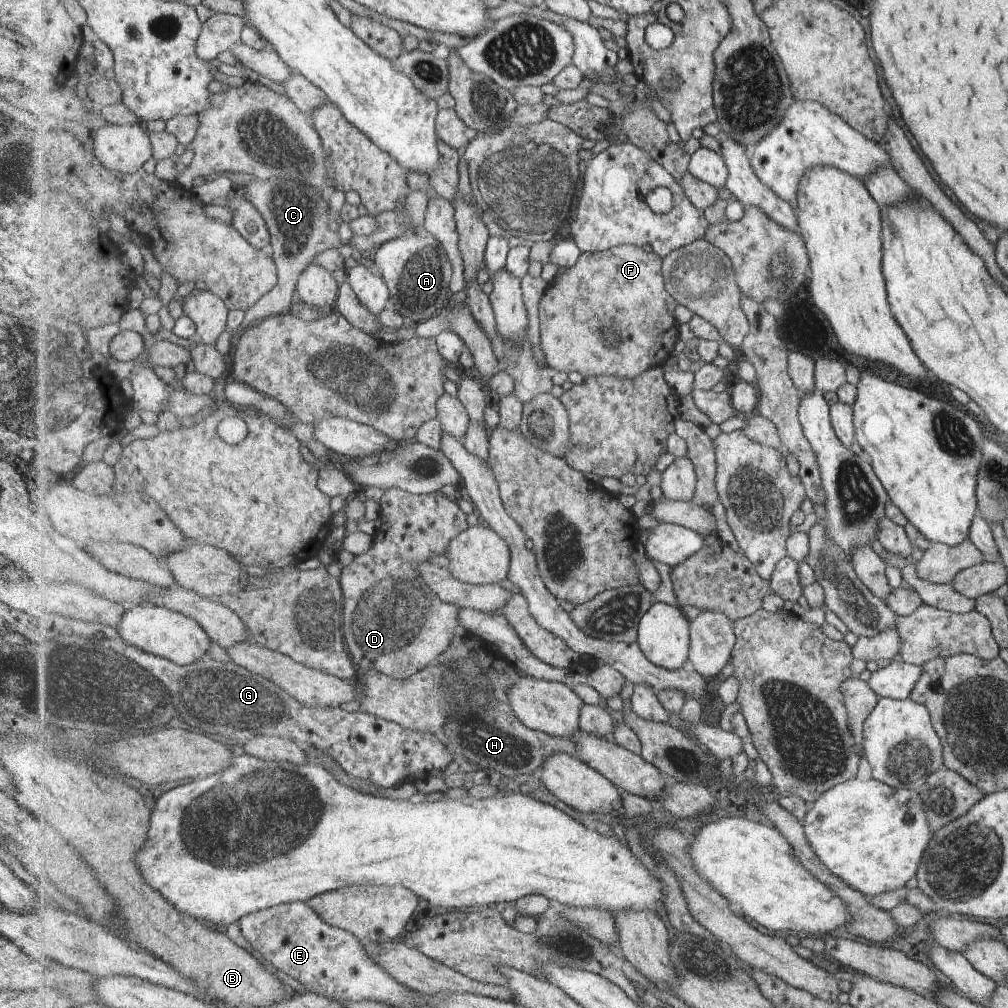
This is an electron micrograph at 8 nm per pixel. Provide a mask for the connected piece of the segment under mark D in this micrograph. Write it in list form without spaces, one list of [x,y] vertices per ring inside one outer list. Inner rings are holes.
[[[391,487],[387,489],[380,501],[380,513],[379,513],[379,527],[374,537],[373,548],[363,553],[362,555],[354,557],[352,563],[345,567],[341,567],[340,584],[342,585],[343,592],[345,592],[345,638],[351,654],[357,663],[357,666],[361,667],[361,670],[380,671],[381,674],[387,674],[397,679],[411,679],[415,675],[420,673],[424,668],[427,668],[434,661],[436,661],[451,645],[455,638],[455,628],[457,628],[457,613],[459,612],[458,606],[455,604],[449,604],[441,600],[440,596],[433,593],[429,586],[425,584],[421,576],[418,574],[417,566],[423,562],[429,562],[429,558],[432,555],[448,555],[449,546],[456,536],[459,536],[462,532],[465,532],[469,528],[467,524],[467,514],[459,508],[456,500],[450,500],[447,496],[441,492],[434,492],[433,494],[421,494],[416,495],[405,489]]]

